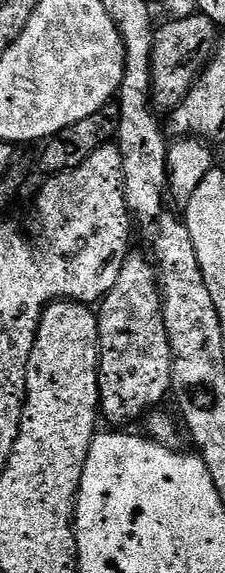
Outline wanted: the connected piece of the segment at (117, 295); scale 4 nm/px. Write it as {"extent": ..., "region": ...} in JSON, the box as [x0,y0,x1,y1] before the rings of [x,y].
{"extent":[97,251,173,427],"region":[[[133,251],[126,257],[115,287],[111,287],[111,291],[100,302],[97,313],[97,339],[101,355],[97,375],[101,388],[99,413],[104,420],[106,417],[113,427],[125,427],[128,426],[125,425],[128,421],[133,421],[136,417],[144,418],[150,410],[160,406],[157,404],[164,397],[170,396],[173,384],[173,356],[161,314],[161,286],[157,283],[157,271],[152,260],[142,253]]]}

